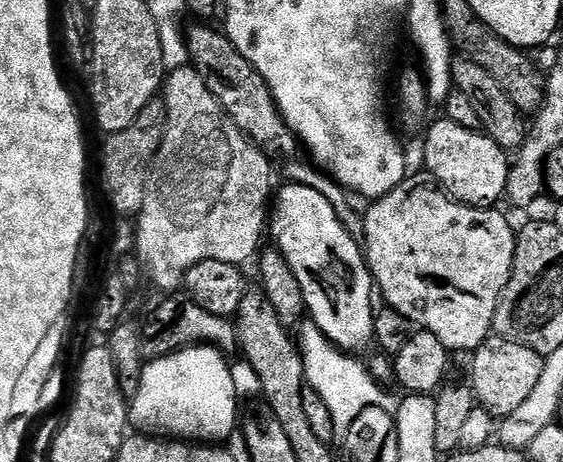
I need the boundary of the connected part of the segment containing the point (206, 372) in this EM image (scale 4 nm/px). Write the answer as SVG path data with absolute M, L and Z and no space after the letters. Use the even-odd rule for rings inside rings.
M196 345L150 360L143 368L143 383L129 403L129 423L136 432L152 437L170 437L175 441L224 441L236 434L235 414L241 396L233 385L232 364L218 347Z

